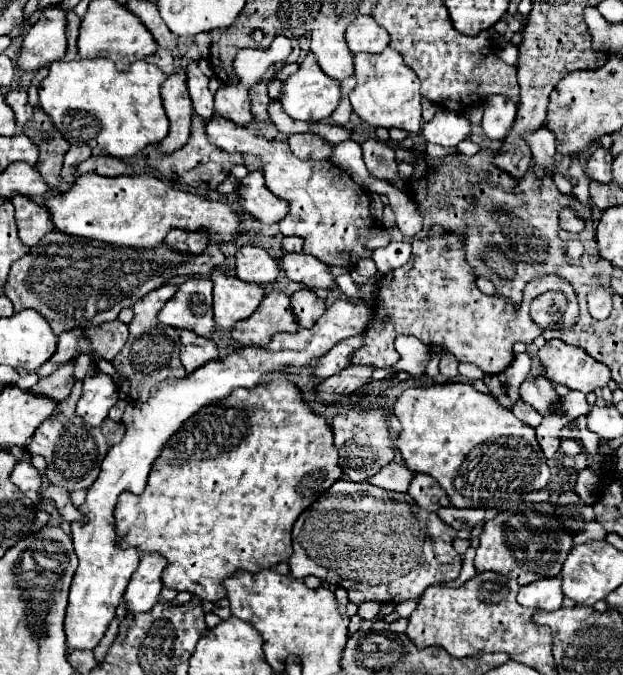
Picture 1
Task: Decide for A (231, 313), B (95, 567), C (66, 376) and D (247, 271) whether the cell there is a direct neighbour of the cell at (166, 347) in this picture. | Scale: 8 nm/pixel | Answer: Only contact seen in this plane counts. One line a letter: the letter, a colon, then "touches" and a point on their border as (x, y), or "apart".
A: apart
B: touches (153, 386)
C: apart
D: apart

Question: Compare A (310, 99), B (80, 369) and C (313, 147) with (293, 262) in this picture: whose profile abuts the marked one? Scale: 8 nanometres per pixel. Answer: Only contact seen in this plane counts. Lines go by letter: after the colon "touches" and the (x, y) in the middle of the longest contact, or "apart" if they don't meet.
A: apart
B: apart
C: apart

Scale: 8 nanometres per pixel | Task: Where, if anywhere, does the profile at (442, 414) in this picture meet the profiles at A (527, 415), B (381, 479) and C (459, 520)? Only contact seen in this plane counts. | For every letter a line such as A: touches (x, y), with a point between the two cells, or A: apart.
A: touches (521, 420)
B: touches (410, 469)
C: touches (470, 507)

